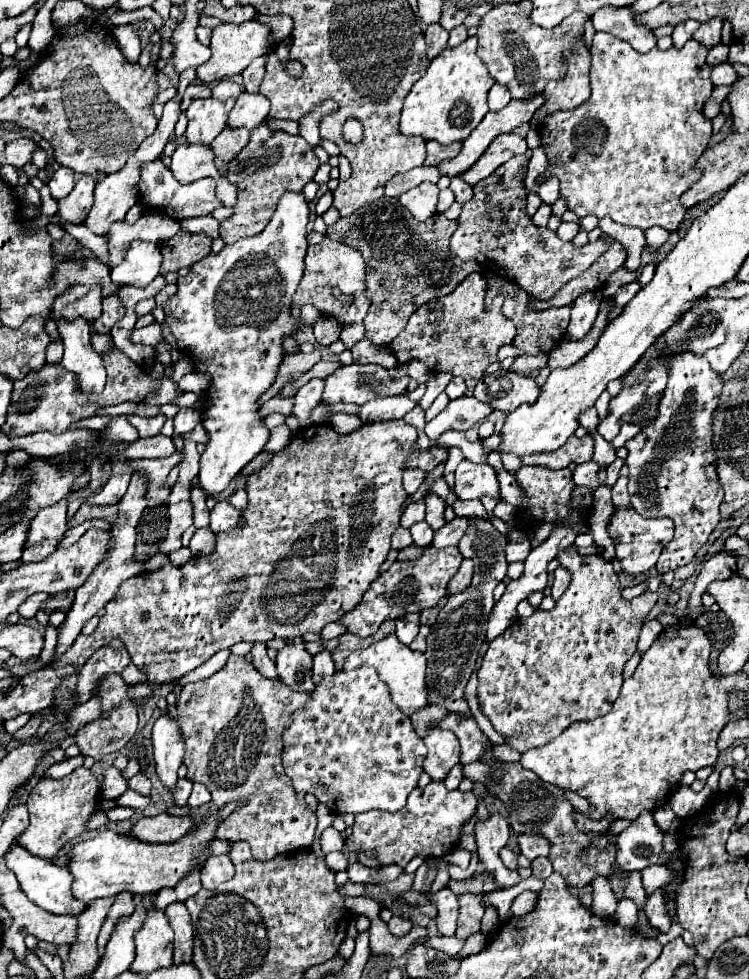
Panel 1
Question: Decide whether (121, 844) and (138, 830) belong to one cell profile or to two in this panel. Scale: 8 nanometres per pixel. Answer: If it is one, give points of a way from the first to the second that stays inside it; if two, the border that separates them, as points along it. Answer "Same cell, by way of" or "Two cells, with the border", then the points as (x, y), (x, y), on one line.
Two cells, with the border (130, 836), (141, 841), (148, 841), (149, 843), (176, 843), (184, 839), (185, 835), (192, 833), (197, 824)

